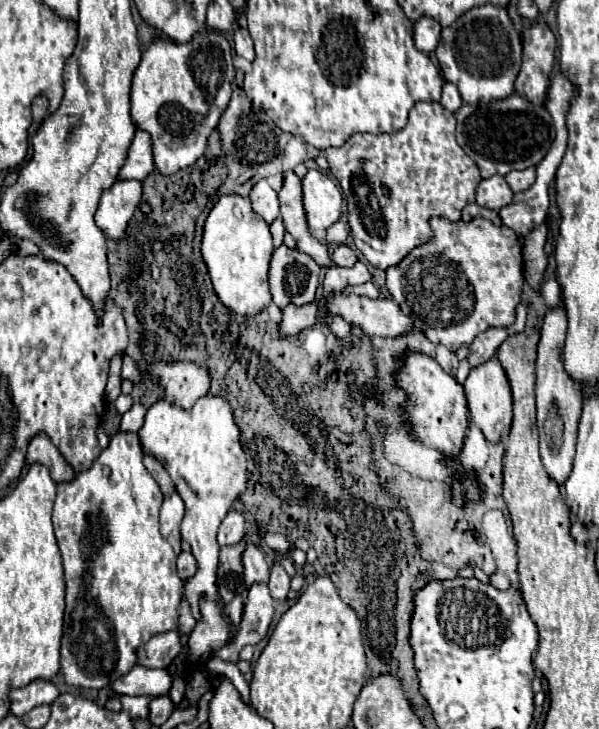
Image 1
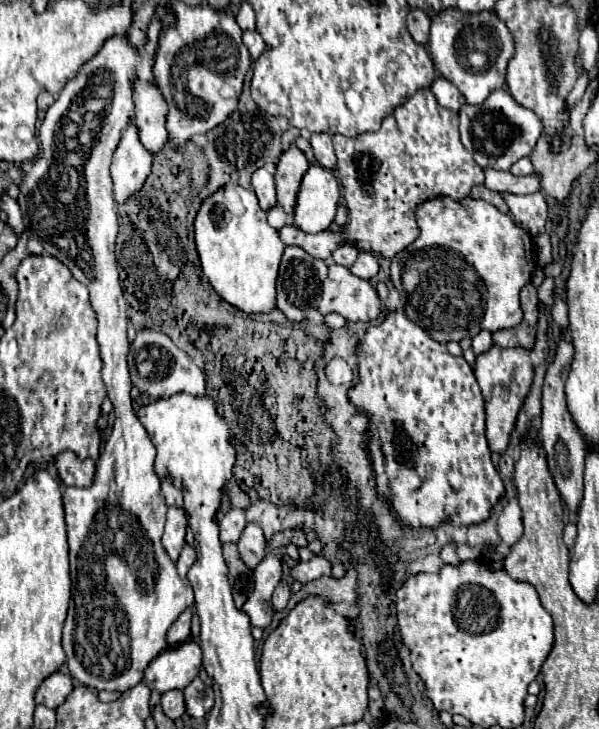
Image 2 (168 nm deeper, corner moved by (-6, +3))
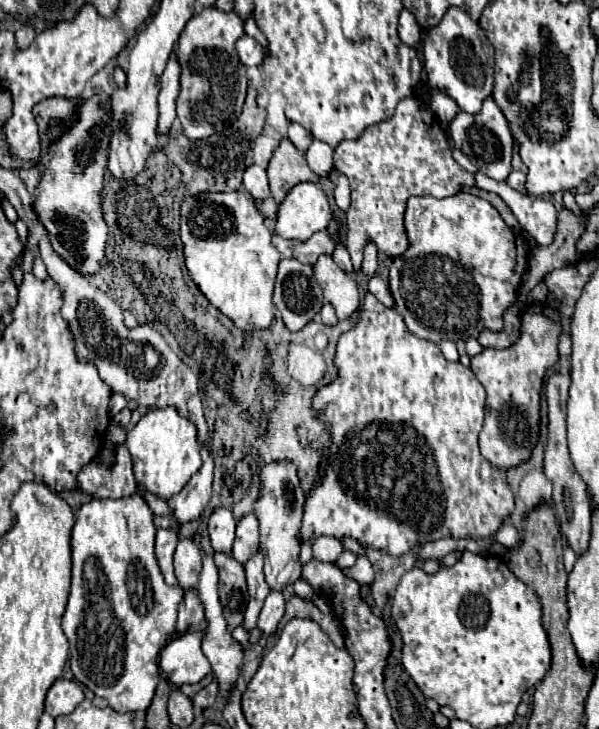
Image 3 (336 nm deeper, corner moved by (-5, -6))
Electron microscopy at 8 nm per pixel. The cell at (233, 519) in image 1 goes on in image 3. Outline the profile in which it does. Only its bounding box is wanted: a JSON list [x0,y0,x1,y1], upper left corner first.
[209,508,237,554]

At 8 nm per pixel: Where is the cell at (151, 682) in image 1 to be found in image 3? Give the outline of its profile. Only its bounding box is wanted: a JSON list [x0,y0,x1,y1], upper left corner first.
[159,632,211,688]

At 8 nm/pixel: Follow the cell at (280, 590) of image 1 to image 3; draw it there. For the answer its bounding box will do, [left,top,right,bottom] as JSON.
[257,592,285,646]

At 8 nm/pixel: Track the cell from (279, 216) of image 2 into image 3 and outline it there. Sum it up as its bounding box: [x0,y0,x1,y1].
[261,198,279,222]

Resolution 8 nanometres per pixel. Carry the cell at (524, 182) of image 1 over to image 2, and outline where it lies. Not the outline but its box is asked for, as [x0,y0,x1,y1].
[510,157,534,175]

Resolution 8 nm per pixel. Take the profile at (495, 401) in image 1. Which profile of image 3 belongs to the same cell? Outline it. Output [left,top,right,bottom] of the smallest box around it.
[471,310,561,468]

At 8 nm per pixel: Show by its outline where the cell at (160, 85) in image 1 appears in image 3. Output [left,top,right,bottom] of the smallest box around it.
[175,8,247,140]

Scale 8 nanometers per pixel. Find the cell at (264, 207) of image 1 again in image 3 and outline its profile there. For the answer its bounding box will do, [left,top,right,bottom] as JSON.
[243,164,271,204]

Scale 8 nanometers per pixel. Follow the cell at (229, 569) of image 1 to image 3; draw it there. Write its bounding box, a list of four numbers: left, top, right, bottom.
[215,552,249,628]

